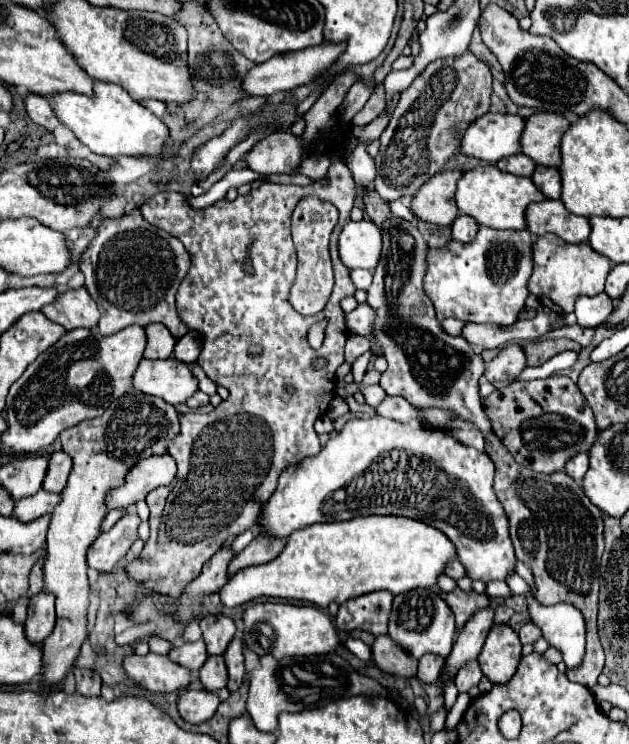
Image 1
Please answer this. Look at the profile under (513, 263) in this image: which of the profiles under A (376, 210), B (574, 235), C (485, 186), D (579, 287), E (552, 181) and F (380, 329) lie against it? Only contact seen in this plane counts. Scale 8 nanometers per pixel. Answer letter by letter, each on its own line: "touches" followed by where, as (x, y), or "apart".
A: apart
B: touches (529, 233)
C: touches (501, 229)
D: touches (532, 266)
E: apart
F: touches (424, 290)

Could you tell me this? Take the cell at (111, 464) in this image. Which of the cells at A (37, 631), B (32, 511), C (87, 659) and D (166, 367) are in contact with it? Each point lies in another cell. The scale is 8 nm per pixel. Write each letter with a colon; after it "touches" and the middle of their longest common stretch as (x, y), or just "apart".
A: touches (55, 613)
B: touches (57, 504)
C: touches (79, 652)
D: touches (153, 396)

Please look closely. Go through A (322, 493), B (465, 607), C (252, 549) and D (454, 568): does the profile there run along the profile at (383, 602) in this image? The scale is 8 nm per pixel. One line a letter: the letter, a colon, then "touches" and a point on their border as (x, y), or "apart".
A: apart
B: apart
C: apart
D: apart

